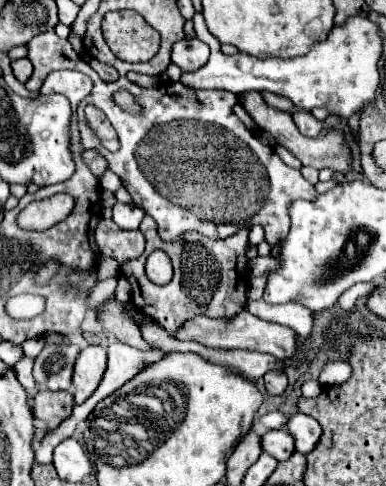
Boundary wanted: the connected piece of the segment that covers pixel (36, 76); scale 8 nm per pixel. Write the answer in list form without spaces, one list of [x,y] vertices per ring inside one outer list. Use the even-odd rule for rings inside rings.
[[[55,32],[37,34],[31,42],[27,42],[27,52],[27,58],[33,64],[33,74],[25,82],[29,92],[39,92],[43,78],[51,70],[69,68],[83,72],[93,80],[91,94],[79,102],[79,120],[87,120],[83,110],[87,104],[95,104],[107,114],[107,118],[111,118],[111,124],[119,134],[121,148],[117,152],[101,148],[99,138],[87,122],[85,126],[79,126],[83,146],[97,148],[107,158],[109,170],[123,180],[133,202],[147,216],[155,218],[165,242],[183,242],[187,232],[199,232],[215,240],[229,238],[243,226],[261,224],[265,228],[265,242],[269,246],[283,246],[289,234],[287,204],[295,198],[317,198],[315,186],[307,184],[299,170],[283,164],[275,150],[253,136],[233,114],[233,106],[237,102],[233,92],[193,90],[181,82],[163,82],[161,88],[141,88],[131,84],[127,78],[103,82],[97,72],[79,58],[69,40],[59,38]],[[119,90],[127,90],[135,96],[141,108],[139,114],[125,112],[119,104],[115,104],[113,94]]]

